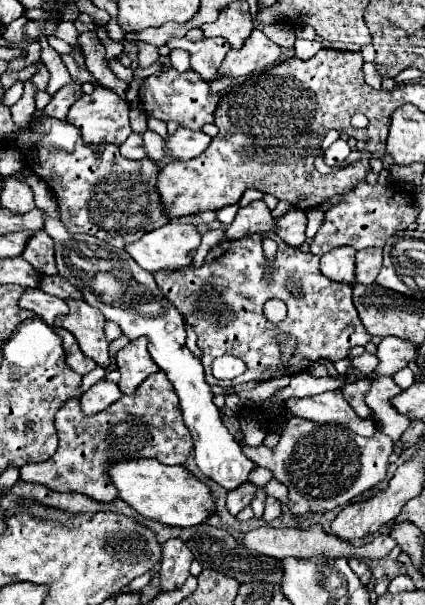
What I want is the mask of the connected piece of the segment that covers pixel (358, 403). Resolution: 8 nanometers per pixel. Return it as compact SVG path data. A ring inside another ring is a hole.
M362 378L362 380L358 380L358 382L350 382L350 384L346 384L344 388L342 388L342 394L344 394L344 398L348 400L348 404L356 410L356 414L358 416L362 416L362 418L370 418L370 406L366 406L366 402L364 402L364 396L366 396L366 390L370 388L370 378Z

